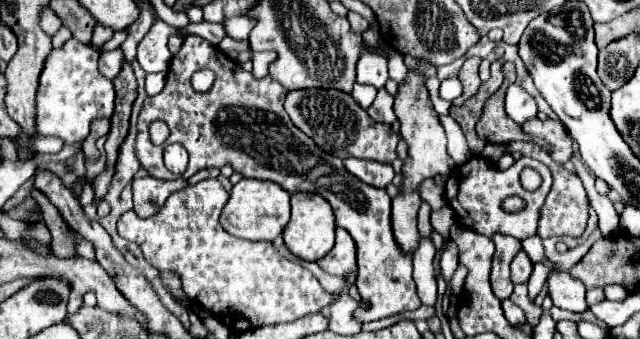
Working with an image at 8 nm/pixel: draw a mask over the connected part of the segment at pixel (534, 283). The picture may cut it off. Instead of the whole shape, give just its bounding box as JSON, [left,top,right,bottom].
[528,263,551,301]

